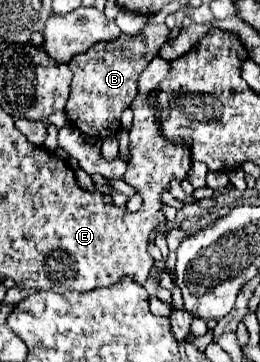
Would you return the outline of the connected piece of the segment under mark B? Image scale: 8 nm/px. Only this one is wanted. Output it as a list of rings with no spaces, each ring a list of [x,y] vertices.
[[[148,24],[141,34],[127,36],[121,34],[117,40],[95,44],[87,52],[73,56],[69,68],[73,70],[71,96],[67,100],[65,112],[69,122],[87,136],[107,138],[119,130],[119,118],[123,108],[127,108],[137,96],[137,78],[145,66],[157,56],[159,48],[168,40],[169,28],[165,24]]]

